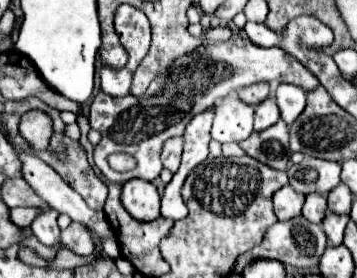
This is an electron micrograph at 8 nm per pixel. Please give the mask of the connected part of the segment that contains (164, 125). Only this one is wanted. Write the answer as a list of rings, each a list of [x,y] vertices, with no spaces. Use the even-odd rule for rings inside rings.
[[[234,33],[224,43],[210,43],[202,45],[196,51],[180,57],[174,61],[172,69],[168,73],[162,73],[156,77],[156,81],[150,83],[146,89],[146,95],[142,97],[108,97],[106,93],[98,93],[90,105],[90,127],[98,129],[102,139],[94,147],[94,163],[102,171],[102,175],[112,183],[126,183],[128,179],[146,179],[154,181],[160,171],[160,153],[166,139],[178,137],[184,133],[188,121],[208,109],[208,105],[214,105],[216,99],[226,97],[232,89],[238,91],[242,87],[248,87],[252,83],[260,81],[278,81],[278,83],[292,83],[296,87],[302,87],[304,91],[316,89],[320,83],[318,79],[300,65],[292,55],[284,53],[278,47],[258,47],[248,37],[242,37],[240,33]],[[126,151],[136,157],[138,167],[128,173],[118,173],[110,169],[108,155]]]

